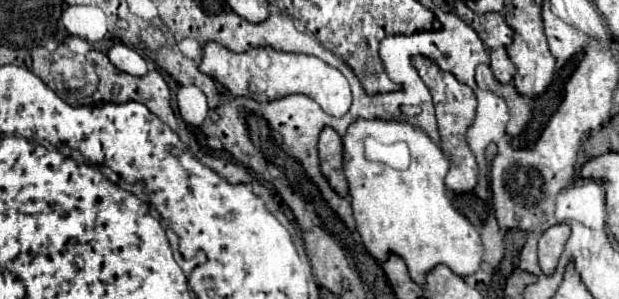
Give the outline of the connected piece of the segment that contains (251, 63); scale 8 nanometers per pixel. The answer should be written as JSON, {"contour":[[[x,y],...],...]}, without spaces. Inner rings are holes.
{"contour":[[[211,41],[205,45],[199,69],[205,75],[213,75],[233,95],[245,95],[245,97],[251,95],[257,101],[273,101],[291,93],[303,93],[315,99],[321,105],[321,109],[333,117],[343,117],[351,105],[351,89],[343,73],[311,55],[285,53],[271,47],[259,47],[245,53],[235,53],[223,47],[221,43]]]}

